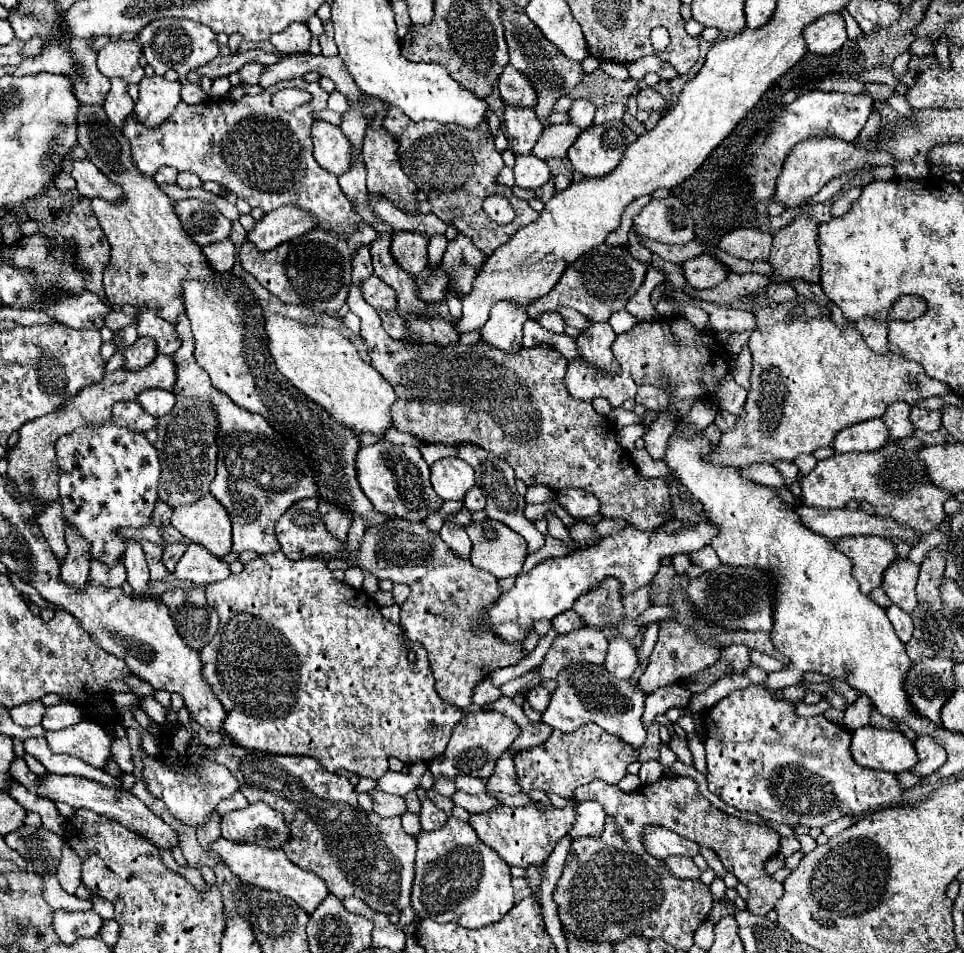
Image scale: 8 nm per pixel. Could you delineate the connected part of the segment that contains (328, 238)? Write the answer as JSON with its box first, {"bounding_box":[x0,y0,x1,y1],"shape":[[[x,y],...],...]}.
{"bounding_box":[239,222,375,314],"shape":[[[365,222],[349,240],[335,238],[331,232],[313,230],[269,252],[259,252],[251,246],[251,242],[245,242],[239,250],[239,262],[245,272],[253,274],[263,288],[267,288],[273,296],[281,298],[283,302],[305,306],[315,312],[337,314],[339,308],[347,302],[347,292],[351,286],[351,256],[355,254],[355,248],[371,244],[375,238],[375,230],[369,228]]]}

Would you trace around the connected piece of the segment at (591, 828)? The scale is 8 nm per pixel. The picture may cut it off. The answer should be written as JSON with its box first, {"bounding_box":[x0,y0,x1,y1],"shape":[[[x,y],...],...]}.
{"bounding_box":[567,802,605,838],"shape":[[[579,802],[575,806],[575,824],[567,832],[571,838],[597,836],[605,824],[605,810],[597,802]]]}

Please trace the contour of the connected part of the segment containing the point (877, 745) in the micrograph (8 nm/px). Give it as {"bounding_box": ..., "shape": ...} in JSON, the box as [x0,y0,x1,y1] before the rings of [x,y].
{"bounding_box":[851,726,917,772],"shape":[[[863,726],[853,732],[851,754],[855,762],[863,768],[885,770],[885,772],[905,772],[917,764],[917,752],[913,742],[899,730],[881,730],[873,726]]]}

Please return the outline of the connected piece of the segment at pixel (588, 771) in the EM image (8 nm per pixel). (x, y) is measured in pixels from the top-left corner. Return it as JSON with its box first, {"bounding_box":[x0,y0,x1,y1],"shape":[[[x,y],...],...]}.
{"bounding_box":[515,724,637,798],"shape":[[[585,724],[571,734],[553,732],[551,738],[535,748],[517,752],[515,756],[515,774],[521,786],[521,792],[543,790],[553,792],[563,798],[571,798],[577,786],[591,780],[603,780],[607,784],[617,784],[627,776],[627,766],[637,760],[637,750],[599,728],[597,724]]]}

